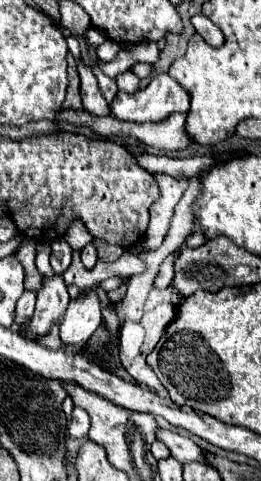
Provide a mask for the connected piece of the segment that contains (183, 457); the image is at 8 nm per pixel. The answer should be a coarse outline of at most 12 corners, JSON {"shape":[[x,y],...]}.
{"shape":[[158,427],[156,439],[180,463],[208,463],[190,437]]}

